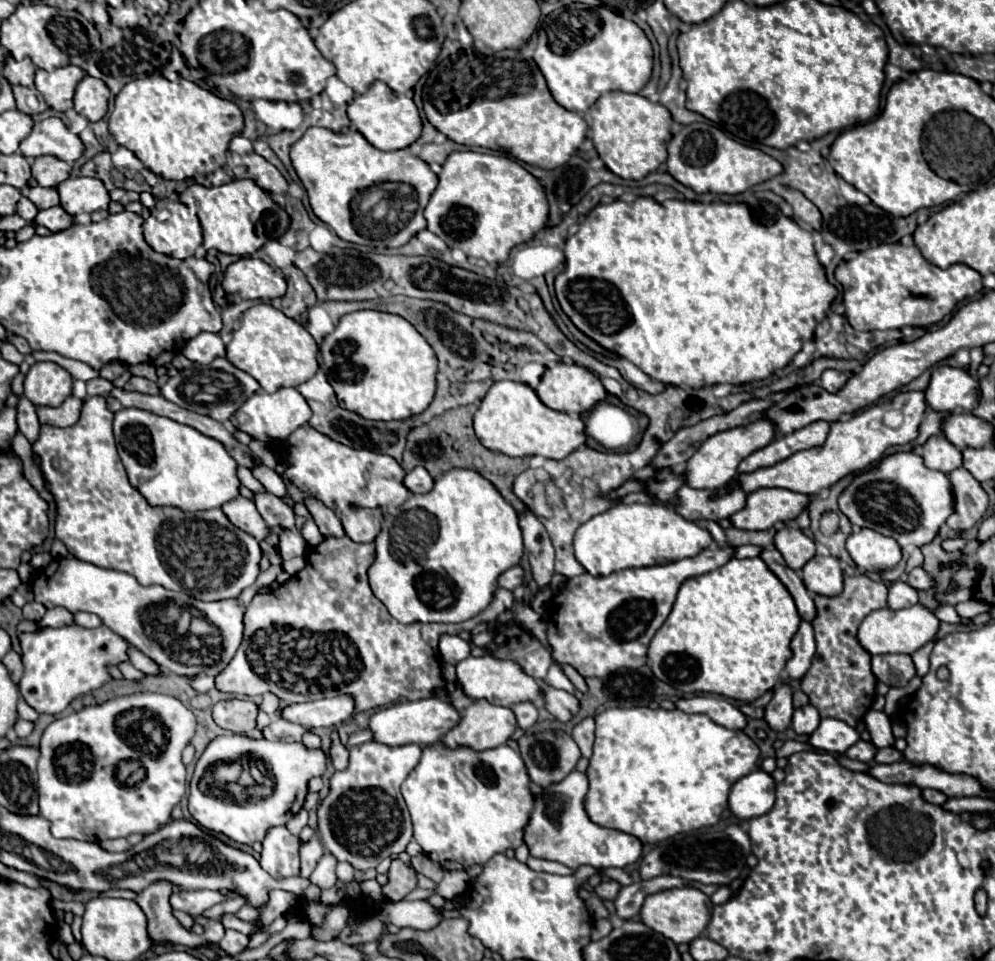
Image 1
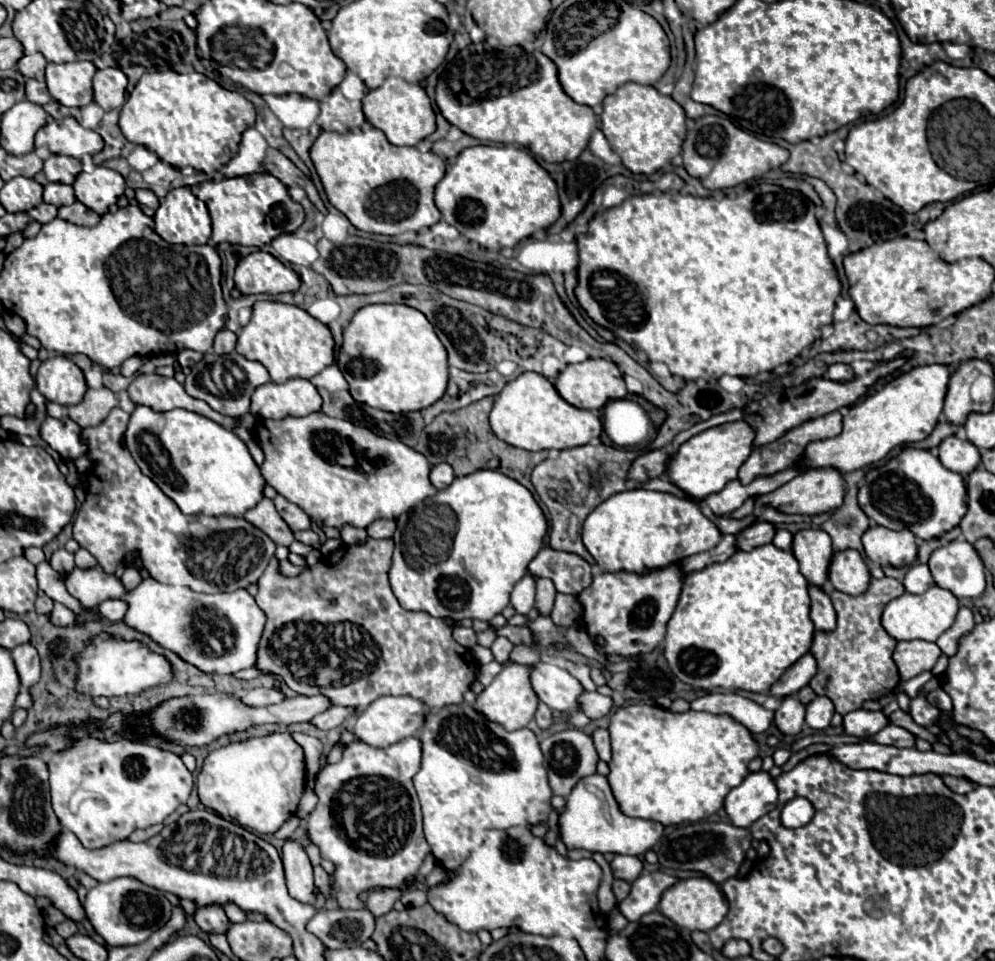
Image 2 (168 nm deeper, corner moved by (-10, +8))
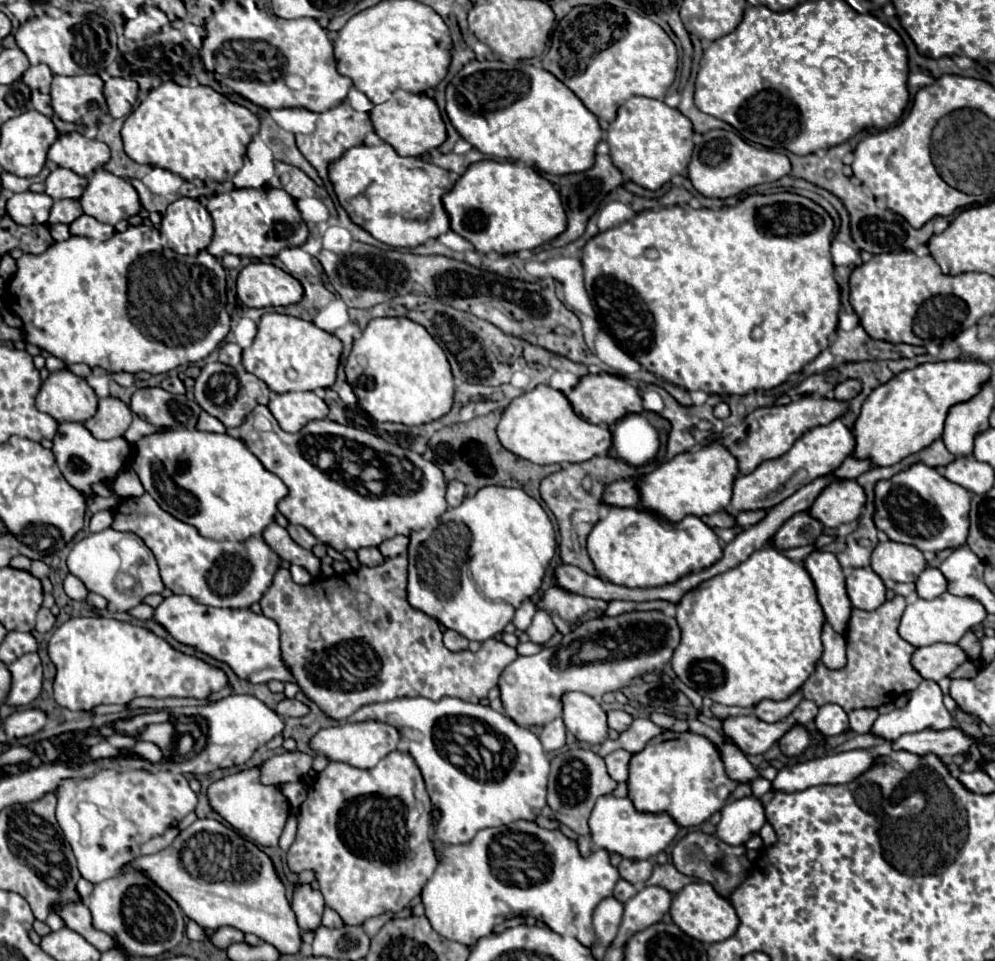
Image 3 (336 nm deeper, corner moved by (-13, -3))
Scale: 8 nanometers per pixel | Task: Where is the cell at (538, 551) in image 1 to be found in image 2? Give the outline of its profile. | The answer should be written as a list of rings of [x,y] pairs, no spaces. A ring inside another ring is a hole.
[[[538,578],[536,580],[536,610],[542,616],[550,616],[552,606],[554,606],[554,596],[556,596],[556,588],[552,580]]]

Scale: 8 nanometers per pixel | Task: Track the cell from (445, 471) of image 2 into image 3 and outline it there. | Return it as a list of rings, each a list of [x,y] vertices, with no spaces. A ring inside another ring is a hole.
[[[449,481],[447,483],[447,503],[449,507],[457,507],[465,497],[465,485],[459,481]]]

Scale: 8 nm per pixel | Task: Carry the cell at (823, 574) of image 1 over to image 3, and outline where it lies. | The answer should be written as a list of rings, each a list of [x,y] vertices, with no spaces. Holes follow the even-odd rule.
[[[869,567],[853,569],[847,575],[847,595],[853,607],[863,611],[875,611],[887,599],[881,577]]]

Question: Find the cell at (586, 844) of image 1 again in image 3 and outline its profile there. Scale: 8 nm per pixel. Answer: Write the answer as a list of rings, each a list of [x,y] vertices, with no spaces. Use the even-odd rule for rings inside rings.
[[[601,795],[589,817],[591,829],[591,851],[605,849],[609,853],[617,853],[623,859],[651,859],[659,855],[677,835],[679,827],[673,823],[669,815],[651,815],[635,811],[629,799],[619,799],[615,795]]]

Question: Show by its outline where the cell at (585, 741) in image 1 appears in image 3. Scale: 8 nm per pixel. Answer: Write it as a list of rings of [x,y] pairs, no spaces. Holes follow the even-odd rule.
[[[613,751],[605,757],[605,765],[607,765],[607,771],[611,775],[611,779],[615,781],[625,781],[627,779],[627,763],[629,763],[629,757],[631,753],[629,751]]]

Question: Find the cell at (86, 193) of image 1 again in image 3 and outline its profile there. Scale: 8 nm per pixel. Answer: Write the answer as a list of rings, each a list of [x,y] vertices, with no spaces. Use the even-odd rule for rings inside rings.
[[[97,169],[89,177],[89,185],[79,201],[85,215],[109,225],[115,225],[121,219],[129,219],[141,209],[133,185],[105,169]]]

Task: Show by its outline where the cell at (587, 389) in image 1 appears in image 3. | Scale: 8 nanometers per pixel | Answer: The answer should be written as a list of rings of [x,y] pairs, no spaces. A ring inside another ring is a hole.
[[[597,373],[597,375],[583,375],[579,379],[579,383],[573,387],[573,391],[567,395],[573,411],[591,421],[591,423],[615,423],[619,419],[623,419],[625,415],[631,413],[641,413],[643,411],[643,403],[641,403],[641,395],[639,391],[627,383],[625,379],[617,377],[617,375],[609,375],[609,373]]]

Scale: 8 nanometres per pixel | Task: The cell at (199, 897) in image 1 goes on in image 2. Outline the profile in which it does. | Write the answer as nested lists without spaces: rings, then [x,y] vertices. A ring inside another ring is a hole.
[[[220,906],[196,908],[194,920],[206,934],[226,934],[230,928],[230,920]]]

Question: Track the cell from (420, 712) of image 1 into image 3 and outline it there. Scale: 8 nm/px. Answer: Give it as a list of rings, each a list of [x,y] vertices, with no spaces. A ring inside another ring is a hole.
[[[363,721],[363,723],[343,723],[339,727],[329,727],[321,729],[313,739],[311,747],[317,753],[323,753],[331,761],[345,761],[351,763],[359,769],[369,769],[375,767],[383,757],[387,757],[391,751],[397,749],[399,745],[399,731],[391,727],[389,723],[379,723],[379,721]]]

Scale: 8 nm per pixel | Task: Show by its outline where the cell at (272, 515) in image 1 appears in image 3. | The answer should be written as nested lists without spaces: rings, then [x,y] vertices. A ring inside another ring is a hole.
[[[289,523],[289,525],[287,525],[287,531],[289,531],[291,539],[293,539],[295,543],[299,543],[301,547],[305,547],[305,549],[311,549],[311,547],[317,543],[317,539],[311,535],[311,531],[307,531],[307,529],[301,527],[301,525]]]

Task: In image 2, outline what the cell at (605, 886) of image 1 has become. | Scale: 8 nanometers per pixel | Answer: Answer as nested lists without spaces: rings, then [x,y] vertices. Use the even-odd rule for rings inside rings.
[[[618,854],[614,860],[612,860],[612,872],[614,872],[614,878],[622,878],[626,882],[632,882],[640,876],[640,872],[644,870],[644,864],[640,858],[636,856],[622,856]]]

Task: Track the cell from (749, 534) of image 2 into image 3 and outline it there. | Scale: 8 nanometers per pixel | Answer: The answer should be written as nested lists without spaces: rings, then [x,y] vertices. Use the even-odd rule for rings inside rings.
[[[805,511],[793,515],[787,523],[783,523],[783,527],[771,537],[771,541],[777,551],[787,551],[801,545],[813,545],[819,535],[819,521],[809,517],[809,513]]]

